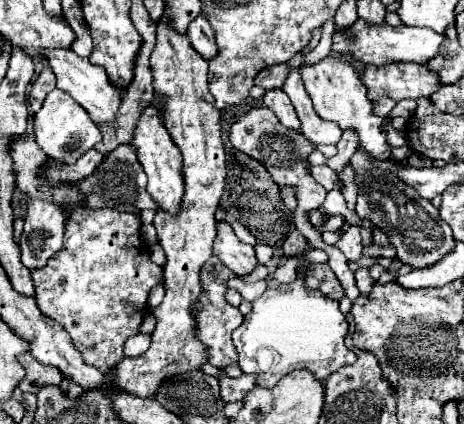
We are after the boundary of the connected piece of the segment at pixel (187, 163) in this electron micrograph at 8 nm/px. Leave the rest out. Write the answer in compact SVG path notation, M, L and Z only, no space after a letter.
M162 17L162 21L158 21L158 37L156 37L156 47L154 47L152 57L150 57L150 69L152 69L154 95L160 99L160 117L162 117L170 137L174 139L176 147L182 153L184 197L182 197L180 211L176 215L170 215L162 209L156 209L156 215L154 215L154 227L158 231L158 241L160 241L162 249L166 251L168 261L164 265L166 295L164 295L164 301L152 311L156 317L152 345L144 355L124 357L124 361L118 363L114 373L106 373L108 379L112 379L112 383L116 383L116 387L120 387L124 391L134 391L134 395L140 395L140 397L152 397L156 393L158 383L162 383L168 375L176 375L180 371L194 371L194 369L198 369L200 363L208 361L208 357L204 355L202 343L194 335L192 307L202 291L200 269L208 261L208 257L212 255L212 243L216 237L214 211L218 207L220 195L224 191L224 179L226 179L226 153L224 153L224 145L222 145L222 115L220 115L220 111L216 111L212 93L208 91L208 63L204 63L204 59L200 59L200 55L196 55L196 51L192 51L192 45L188 43L186 35L176 35L174 31L168 31L168 27L164 27L164 17Z

